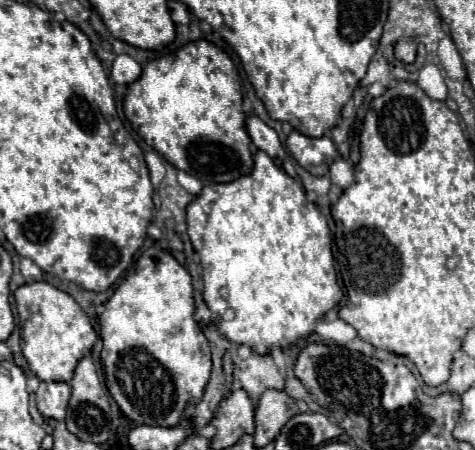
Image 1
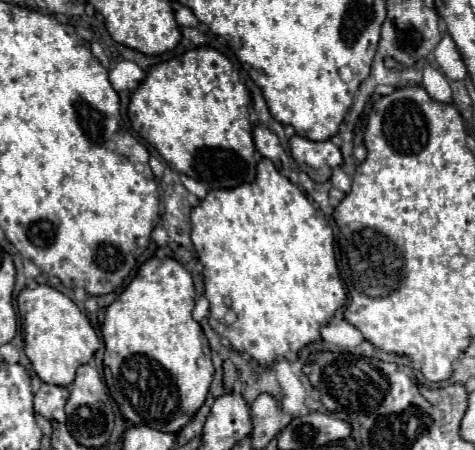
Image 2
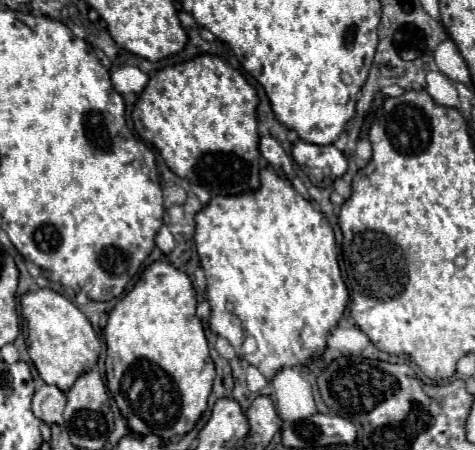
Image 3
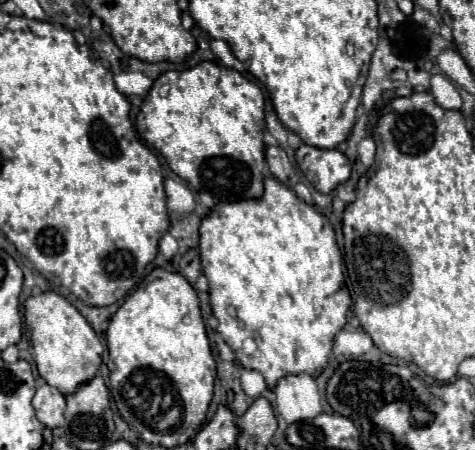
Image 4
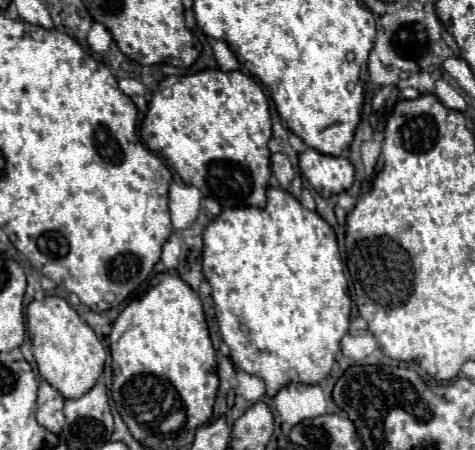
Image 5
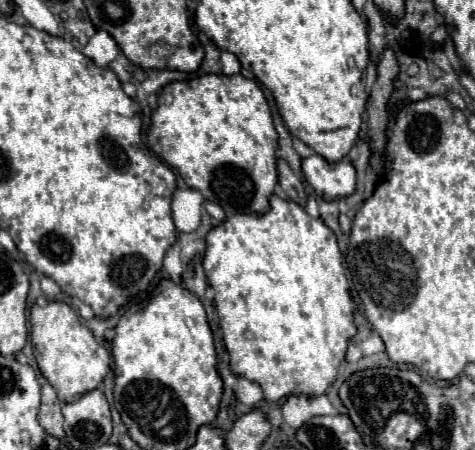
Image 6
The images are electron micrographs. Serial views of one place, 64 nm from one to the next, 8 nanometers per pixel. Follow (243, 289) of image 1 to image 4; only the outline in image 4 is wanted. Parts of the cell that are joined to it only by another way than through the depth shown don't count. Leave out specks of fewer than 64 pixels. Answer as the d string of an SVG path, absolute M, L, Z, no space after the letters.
M266 178L264 180L264 196L260 200L242 200L242 202L232 202L232 204L218 204L202 220L202 226L200 226L200 258L202 258L202 272L208 278L208 286L210 286L212 314L218 320L218 328L216 330L222 334L226 344L234 350L236 360L238 360L238 364L242 368L258 370L264 376L268 388L272 390L276 386L276 382L280 378L288 376L288 374L310 374L310 376L316 376L328 366L330 356L332 356L334 338L346 326L346 316L348 316L348 308L352 304L352 298L350 298L350 292L348 292L348 288L344 284L342 254L340 254L340 248L336 244L334 228L314 206L308 206L306 202L302 202L282 182L278 182L274 178Z

